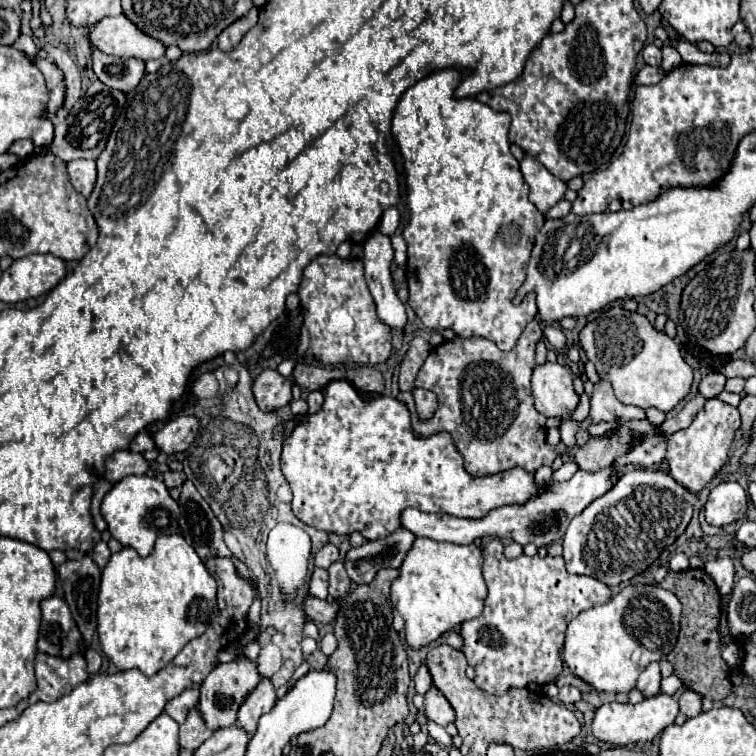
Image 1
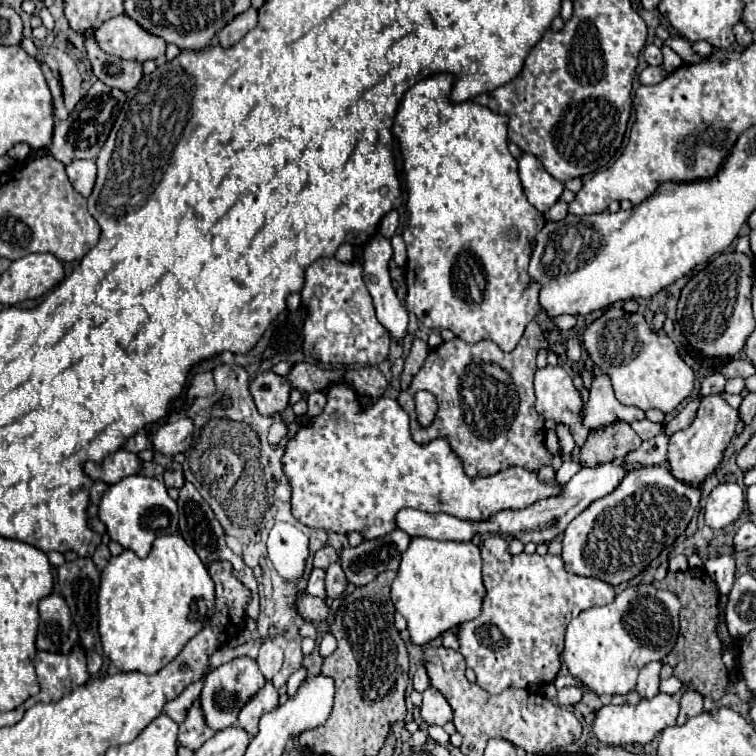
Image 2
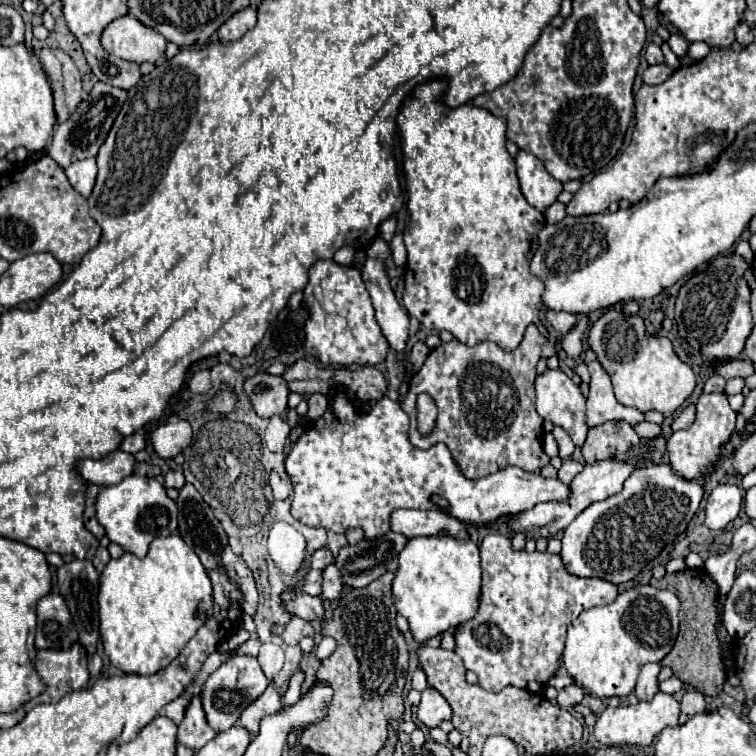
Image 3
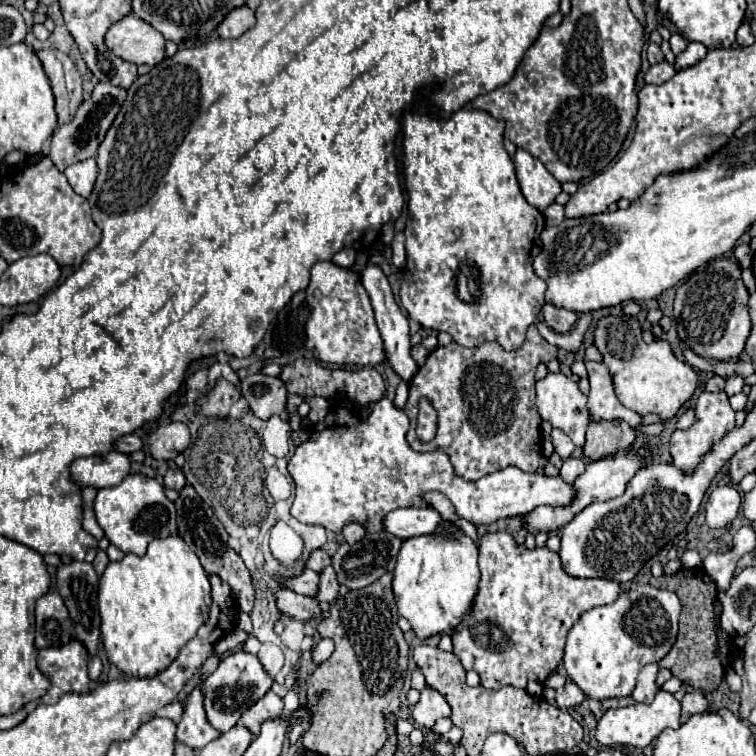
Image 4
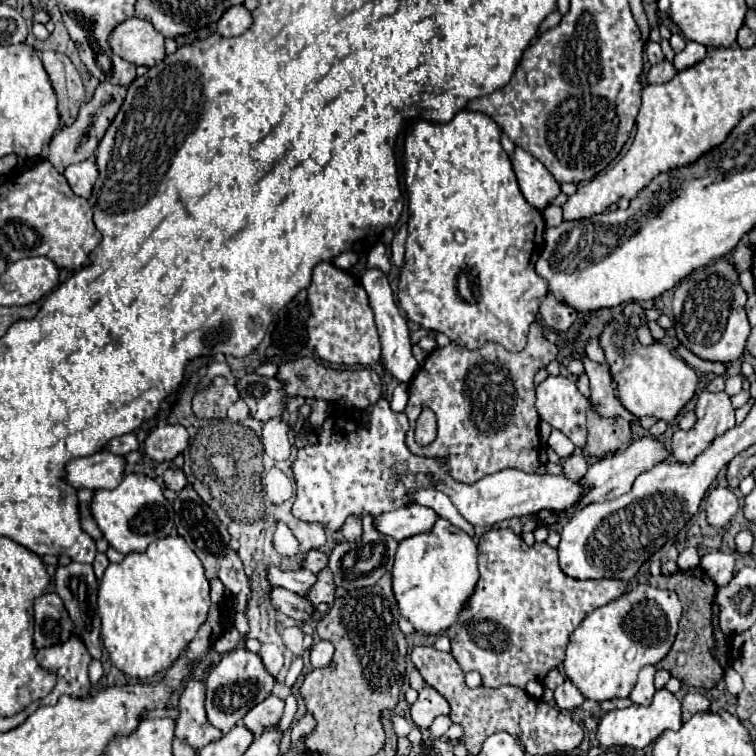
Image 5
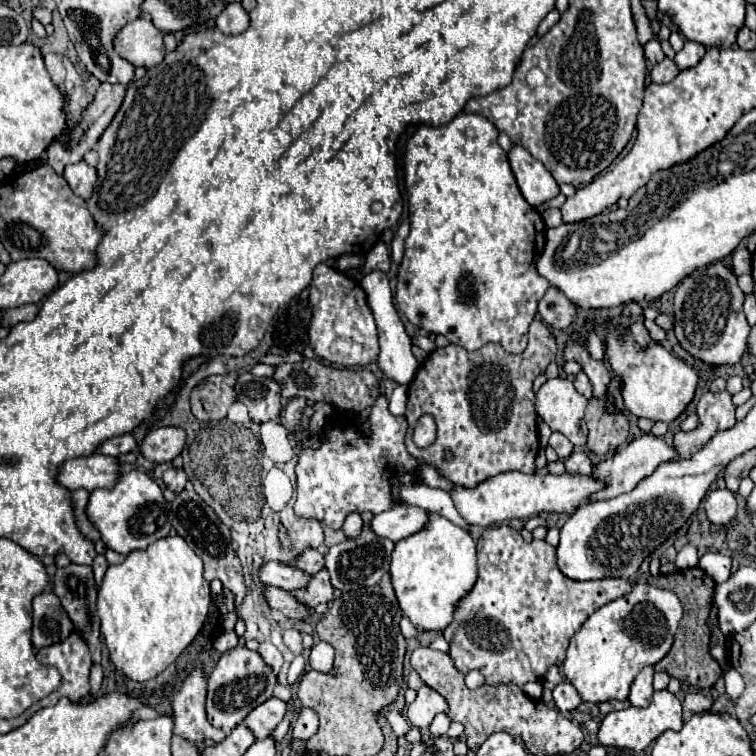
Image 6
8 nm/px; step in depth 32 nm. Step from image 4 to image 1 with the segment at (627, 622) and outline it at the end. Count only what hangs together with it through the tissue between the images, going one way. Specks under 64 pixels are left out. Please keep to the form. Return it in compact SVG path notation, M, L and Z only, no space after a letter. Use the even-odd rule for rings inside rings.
M626 586L608 604L580 612L566 630L562 660L596 692L618 694L636 686L638 674L674 648L680 630L680 602L660 586Z

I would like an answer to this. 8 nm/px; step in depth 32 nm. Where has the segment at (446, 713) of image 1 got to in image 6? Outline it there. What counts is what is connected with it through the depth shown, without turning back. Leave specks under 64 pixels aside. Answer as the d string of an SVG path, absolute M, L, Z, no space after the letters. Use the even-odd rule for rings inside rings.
M422 686L416 694L416 700L412 704L408 704L406 718L418 728L428 728L432 718L438 712L446 712L446 710L448 710L446 700L434 688Z

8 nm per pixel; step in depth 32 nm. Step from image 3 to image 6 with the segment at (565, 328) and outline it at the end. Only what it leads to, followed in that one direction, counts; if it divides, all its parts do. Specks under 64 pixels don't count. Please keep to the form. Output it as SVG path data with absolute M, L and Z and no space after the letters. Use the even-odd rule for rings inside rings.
M550 286L538 302L538 314L550 328L566 328L576 316L576 306L564 296L562 290Z

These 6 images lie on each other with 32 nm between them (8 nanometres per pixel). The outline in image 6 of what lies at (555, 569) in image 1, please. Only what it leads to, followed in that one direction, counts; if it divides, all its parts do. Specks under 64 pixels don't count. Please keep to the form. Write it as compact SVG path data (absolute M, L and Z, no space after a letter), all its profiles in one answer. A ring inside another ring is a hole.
M496 524L496 526L490 526L490 528L486 528L484 530L484 534L478 538L478 580L476 580L476 584L472 586L472 590L456 604L456 610L454 610L454 620L442 630L442 636L446 638L446 642L450 644L450 658L452 658L452 662L454 662L454 666L456 666L456 670L458 672L462 672L462 674L468 674L470 670L480 670L482 674L484 674L484 678L486 678L486 684L506 684L506 682L512 682L512 684L516 684L516 686L524 686L526 682L530 682L530 680L536 680L536 682L540 682L542 678L544 678L544 674L546 674L546 668L550 666L550 664L562 664L564 660L566 660L566 650L568 650L568 644L570 644L570 638L582 628L582 624L588 620L588 616L590 614L594 614L600 606L604 606L604 604L608 604L610 600L614 600L614 598L620 598L620 596L624 596L624 594L628 594L630 590L632 590L632 584L630 584L630 580L624 580L624 578L602 578L602 580L588 580L588 582L578 582L578 580L568 580L558 568L556 568L556 550L550 546L550 544L546 544L544 540L532 540L532 542L526 542L526 540L522 540L522 536L520 536L520 532L518 530L514 530L514 528L510 528L510 526L506 526L506 524Z

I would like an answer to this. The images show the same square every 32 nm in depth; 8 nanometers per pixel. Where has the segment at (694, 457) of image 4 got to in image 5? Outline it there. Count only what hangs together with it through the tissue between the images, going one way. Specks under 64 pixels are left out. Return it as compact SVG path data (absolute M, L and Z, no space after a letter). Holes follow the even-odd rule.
M702 392L696 404L698 422L692 430L678 430L672 436L672 454L676 462L692 462L716 436L730 430L734 422L734 408L726 392Z

